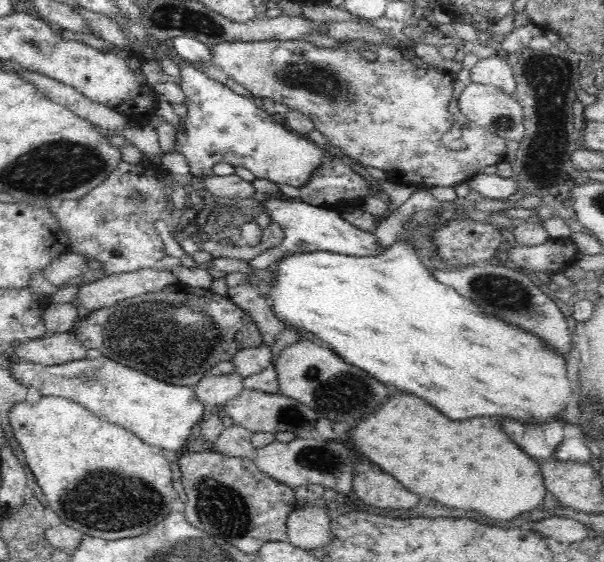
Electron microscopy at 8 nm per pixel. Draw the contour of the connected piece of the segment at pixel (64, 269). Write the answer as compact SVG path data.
M70 251L61 255L55 263L51 263L43 275L55 287L61 288L72 282L77 282L81 277L88 277L89 271L91 271L89 259L84 255Z

